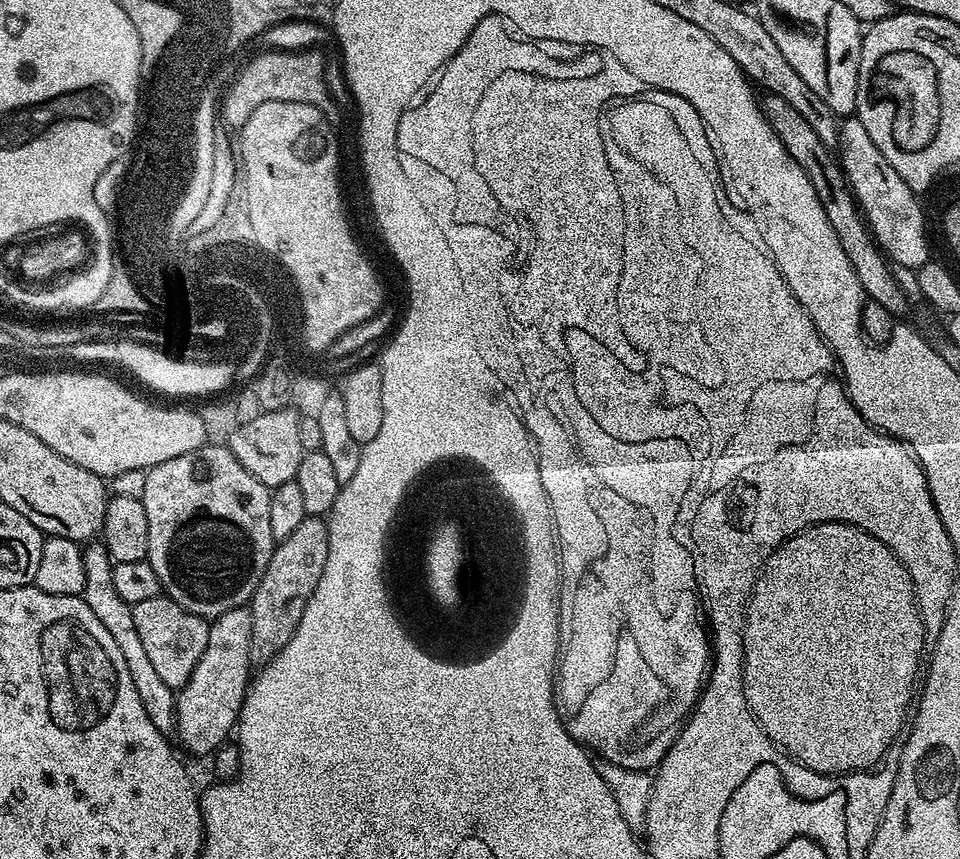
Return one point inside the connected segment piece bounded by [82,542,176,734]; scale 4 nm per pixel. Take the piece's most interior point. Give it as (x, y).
(159, 700)

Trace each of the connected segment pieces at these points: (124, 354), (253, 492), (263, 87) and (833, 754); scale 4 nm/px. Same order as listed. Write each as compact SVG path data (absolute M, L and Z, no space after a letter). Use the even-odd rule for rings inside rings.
M129 339L105 340L60 345L53 349L53 356L64 356L76 362L108 362L132 370L133 374L148 387L168 396L208 396L222 391L234 378L235 366L230 362L215 360L210 363L195 363L191 358L180 360L151 345L139 345Z
M212 443L147 469L143 497L146 522L150 525L147 562L158 574L163 595L178 602L182 610L205 618L243 608L251 601L262 574L266 574L274 547L270 534L271 491L234 458L227 446Z
M303 50L298 56L288 51L285 56L265 58L256 61L240 78L240 84L233 89L233 113L239 119L247 119L262 102L306 102L317 108L329 118L335 117L338 104L328 92L325 80L326 60L319 56L319 51Z
M816 524L812 528L804 528L797 536L791 536L785 544L781 544L778 551L767 560L764 567L760 570L760 575L756 577L756 584L752 587L752 597L748 599L748 610L744 614L744 693L746 694L746 702L750 706L750 710L754 714L754 718L762 726L762 730L772 739L773 744L788 757L789 760L801 764L803 768L809 768L815 772L822 773L823 776L839 776L850 772L858 772L861 770L871 769L873 766L879 765L885 759L884 751L891 746L896 740L896 735L905 727L904 715L908 712L908 703L913 703L914 692L912 696L912 687L917 687L918 676L916 680L916 671L921 671L922 660L920 664L920 655L926 652L924 643L924 623L920 617L920 607L916 605L916 591L912 585L910 574L906 570L906 566L901 562L896 553L892 549L887 548L878 538L874 538L874 534L870 534L861 528L855 528L853 524Z

